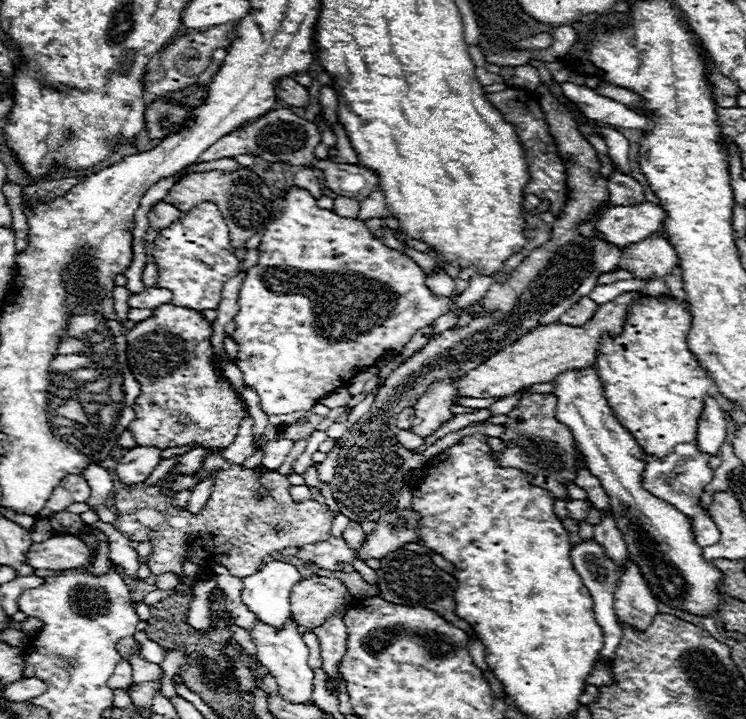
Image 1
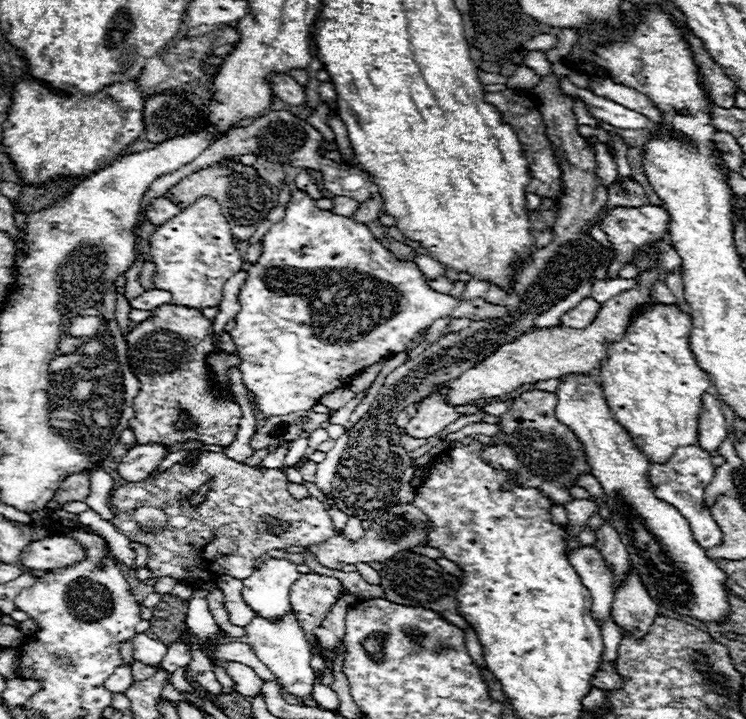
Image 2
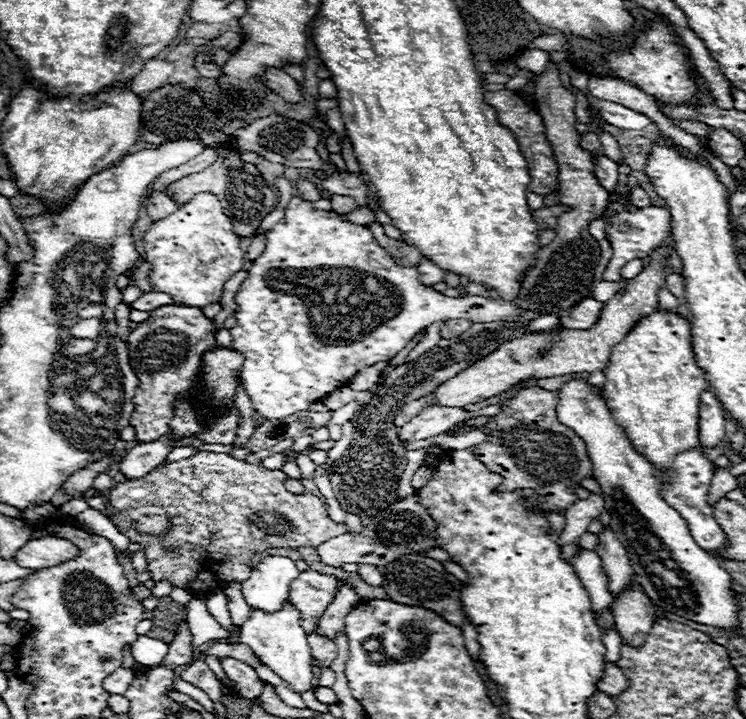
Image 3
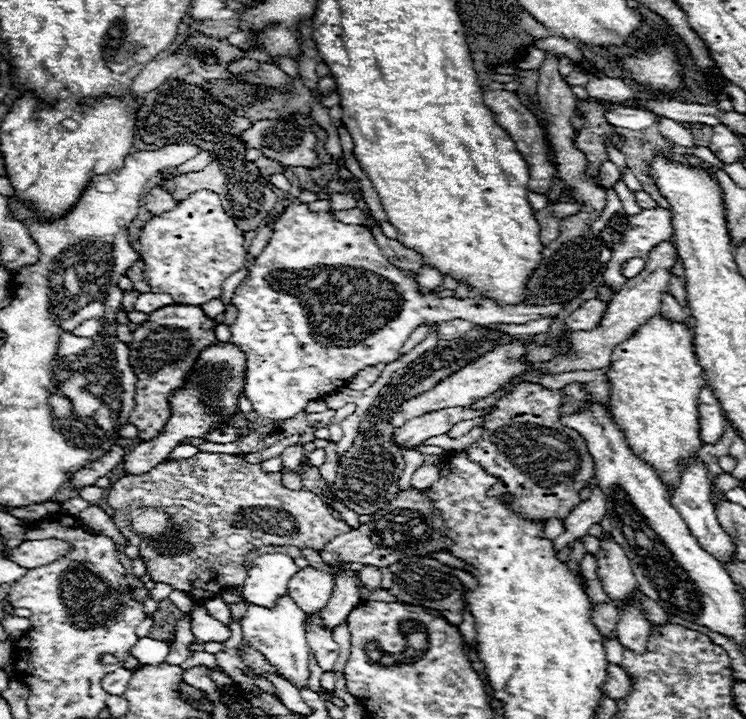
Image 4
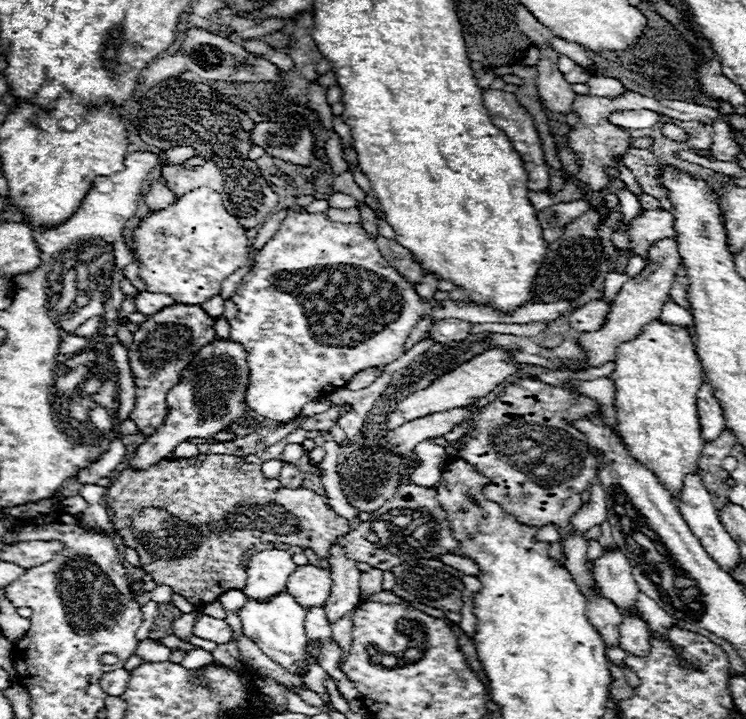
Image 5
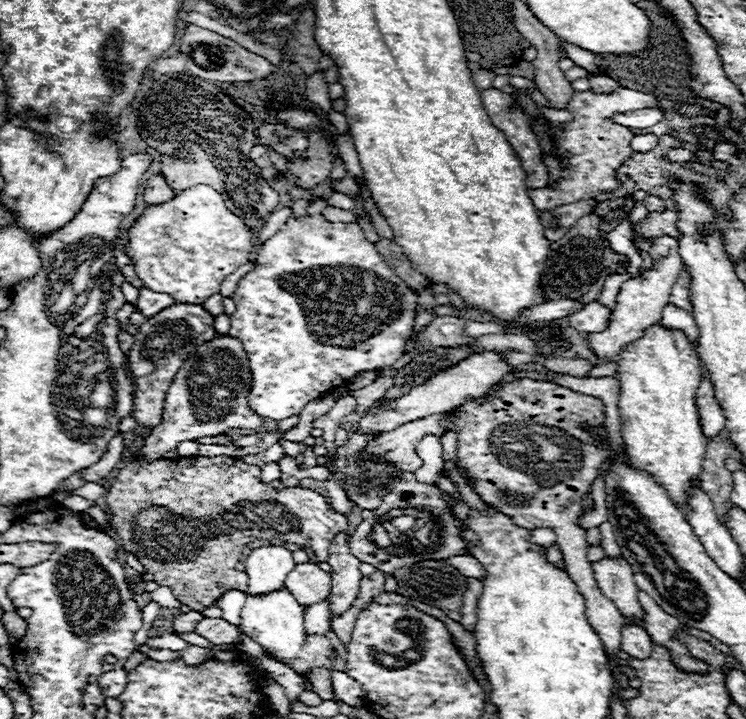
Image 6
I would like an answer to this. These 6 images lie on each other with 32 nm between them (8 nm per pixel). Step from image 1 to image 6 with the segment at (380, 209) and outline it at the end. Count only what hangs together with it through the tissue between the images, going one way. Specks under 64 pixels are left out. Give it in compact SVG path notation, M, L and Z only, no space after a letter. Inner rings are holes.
M326 206L326 208L322 210L322 214L324 214L326 220L330 220L330 222L354 222L354 220L356 220L354 210L340 210L340 208L332 208L332 206Z

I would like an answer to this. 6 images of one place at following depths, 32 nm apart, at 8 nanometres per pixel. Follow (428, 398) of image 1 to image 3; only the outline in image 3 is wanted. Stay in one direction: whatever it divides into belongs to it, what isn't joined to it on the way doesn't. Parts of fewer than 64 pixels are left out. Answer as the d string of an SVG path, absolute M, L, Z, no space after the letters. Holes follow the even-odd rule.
M492 404L475 412L448 406L428 406L418 416L414 416L406 426L400 428L400 440L424 440L446 432L456 422L480 416L494 416L502 412L502 404Z

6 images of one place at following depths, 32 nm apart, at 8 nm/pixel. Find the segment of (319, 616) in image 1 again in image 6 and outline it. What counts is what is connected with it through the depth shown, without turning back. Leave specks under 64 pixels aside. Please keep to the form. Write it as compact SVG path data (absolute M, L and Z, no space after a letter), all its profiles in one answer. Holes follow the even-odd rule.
M306 562L296 564L296 568L288 574L286 590L298 600L302 606L312 606L330 596L332 578L318 564Z

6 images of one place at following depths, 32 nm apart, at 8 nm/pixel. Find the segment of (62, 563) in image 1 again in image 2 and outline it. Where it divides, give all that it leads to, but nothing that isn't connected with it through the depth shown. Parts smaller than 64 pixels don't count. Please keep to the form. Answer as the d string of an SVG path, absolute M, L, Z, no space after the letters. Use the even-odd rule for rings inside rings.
M48 536L32 542L22 556L22 564L32 570L56 570L78 564L86 558L84 546L68 536Z

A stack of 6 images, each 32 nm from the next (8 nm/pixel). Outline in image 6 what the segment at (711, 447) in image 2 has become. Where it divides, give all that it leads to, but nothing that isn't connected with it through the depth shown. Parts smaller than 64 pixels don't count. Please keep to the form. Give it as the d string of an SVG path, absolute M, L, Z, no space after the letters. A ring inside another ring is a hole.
M704 376L698 392L696 392L696 404L700 408L700 424L704 428L706 438L716 438L724 430L724 412L714 398L714 388L710 380Z

